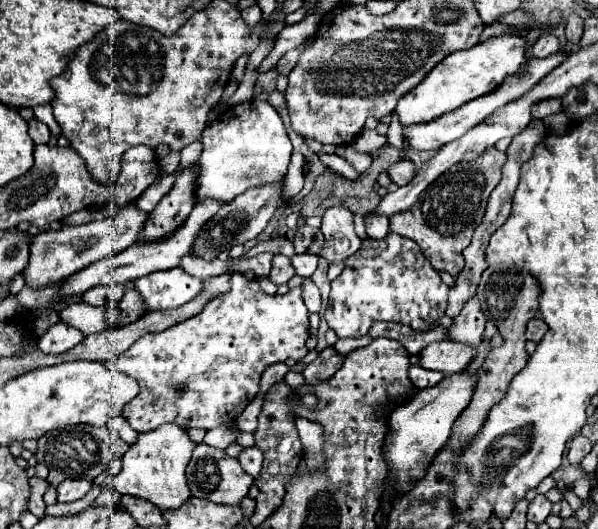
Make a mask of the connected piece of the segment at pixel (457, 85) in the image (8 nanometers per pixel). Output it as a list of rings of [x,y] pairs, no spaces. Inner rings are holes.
[[[502,34],[476,44],[472,50],[452,52],[432,72],[428,72],[418,86],[414,86],[408,94],[404,94],[398,100],[394,112],[400,124],[408,128],[414,124],[432,122],[442,114],[456,110],[462,104],[492,92],[506,76],[520,72],[520,66],[524,66],[526,62],[524,46],[526,46],[526,40],[522,34]]]

